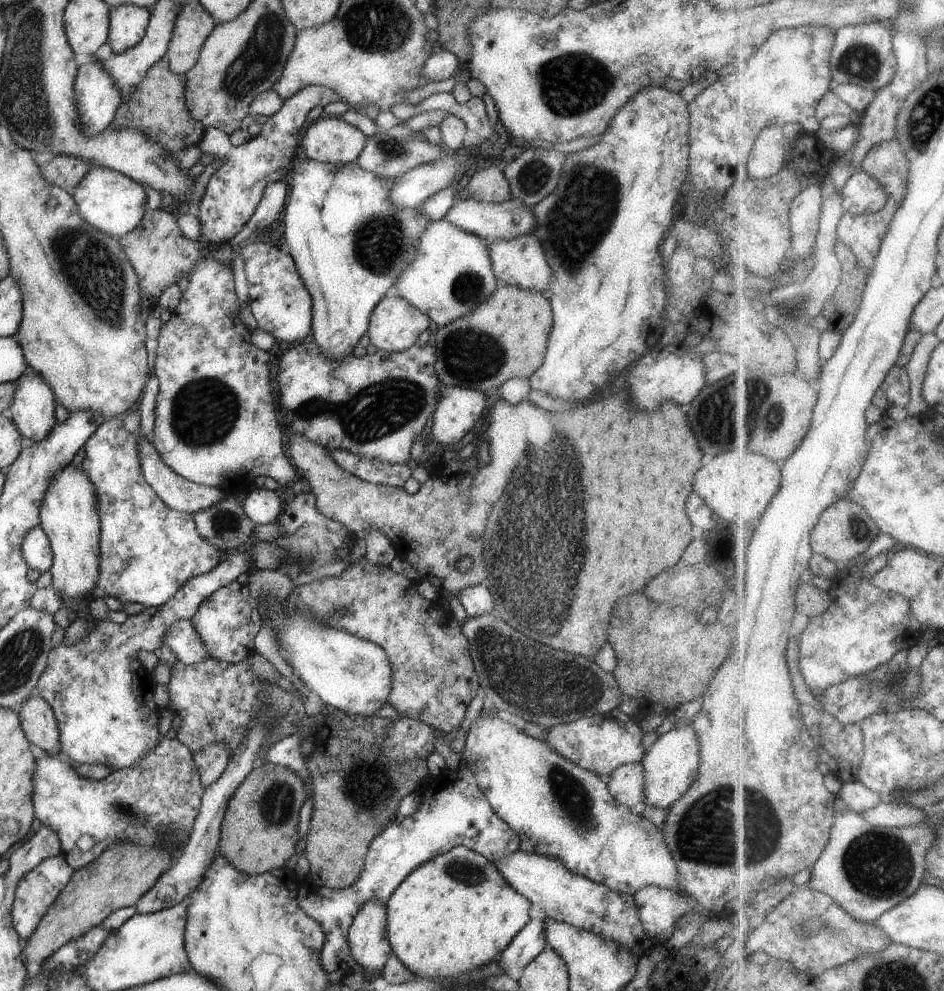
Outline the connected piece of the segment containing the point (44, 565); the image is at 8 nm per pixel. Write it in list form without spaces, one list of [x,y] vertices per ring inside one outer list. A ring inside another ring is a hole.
[[[40,525],[27,532],[21,551],[29,568],[40,574],[49,572],[53,563],[53,552],[49,538]]]

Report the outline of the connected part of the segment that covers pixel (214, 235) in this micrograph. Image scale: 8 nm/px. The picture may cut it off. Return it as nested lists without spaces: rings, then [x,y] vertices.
[[[320,85],[301,88],[284,101],[276,114],[268,118],[257,137],[238,146],[233,146],[229,135],[220,129],[205,128],[203,137],[196,146],[202,153],[212,154],[214,161],[222,159],[224,164],[209,178],[198,204],[199,211],[196,215],[202,223],[202,237],[199,241],[215,245],[226,242],[231,244],[233,236],[252,218],[268,183],[284,182],[287,178],[293,159],[300,152],[302,132],[309,124],[307,114],[315,106],[324,107],[336,101],[340,101],[339,96],[331,88]]]

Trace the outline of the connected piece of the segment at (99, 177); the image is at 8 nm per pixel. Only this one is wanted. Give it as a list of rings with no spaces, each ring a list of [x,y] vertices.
[[[92,166],[75,190],[73,197],[81,218],[117,239],[132,232],[147,211],[147,192],[143,185],[109,168]]]

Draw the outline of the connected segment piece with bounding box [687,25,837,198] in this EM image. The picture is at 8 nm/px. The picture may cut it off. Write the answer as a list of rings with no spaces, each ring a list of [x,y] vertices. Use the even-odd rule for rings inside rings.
[[[808,25],[785,28],[775,32],[767,43],[750,59],[750,66],[735,66],[716,77],[692,101],[688,110],[689,126],[689,174],[688,182],[698,192],[711,192],[718,198],[727,188],[739,182],[746,184],[751,175],[750,159],[758,137],[764,129],[799,122],[807,132],[818,134],[823,124],[817,110],[821,100],[832,94],[832,57],[837,31],[824,25]]]

